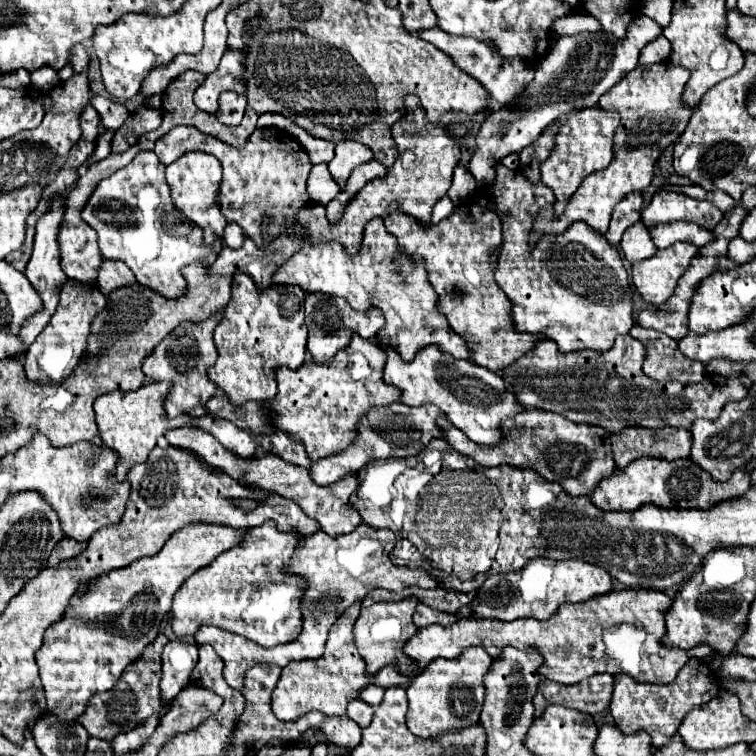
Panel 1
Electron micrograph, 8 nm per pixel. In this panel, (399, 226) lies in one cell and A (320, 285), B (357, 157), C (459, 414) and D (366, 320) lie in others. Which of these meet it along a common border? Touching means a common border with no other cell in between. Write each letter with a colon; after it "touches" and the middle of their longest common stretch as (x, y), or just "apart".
A: touches (432, 286)
B: apart
C: touches (484, 367)
D: apart

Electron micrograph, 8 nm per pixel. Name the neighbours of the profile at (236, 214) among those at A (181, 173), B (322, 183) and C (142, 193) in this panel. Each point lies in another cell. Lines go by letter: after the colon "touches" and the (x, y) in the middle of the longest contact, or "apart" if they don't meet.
A: touches (221, 178)
B: touches (305, 184)
C: touches (158, 156)

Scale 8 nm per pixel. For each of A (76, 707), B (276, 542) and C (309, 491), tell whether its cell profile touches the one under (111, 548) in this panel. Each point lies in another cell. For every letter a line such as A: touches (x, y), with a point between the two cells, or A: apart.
A: touches (166, 541)
B: touches (278, 527)
C: touches (275, 493)

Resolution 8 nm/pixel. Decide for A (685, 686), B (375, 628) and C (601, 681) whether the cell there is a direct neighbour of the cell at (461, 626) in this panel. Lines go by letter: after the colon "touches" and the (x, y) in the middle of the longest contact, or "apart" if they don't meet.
A: touches (659, 683)
B: touches (409, 654)
C: touches (576, 682)

